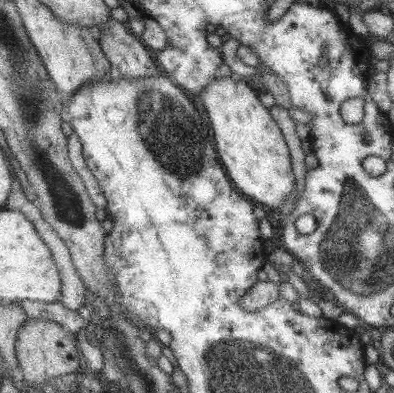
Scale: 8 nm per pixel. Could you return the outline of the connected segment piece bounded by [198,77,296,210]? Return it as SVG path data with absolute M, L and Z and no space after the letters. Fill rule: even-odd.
M230 77L210 80L198 95L213 130L217 158L230 182L257 205L279 210L296 182L286 142L267 108L259 103L258 93L238 77Z

